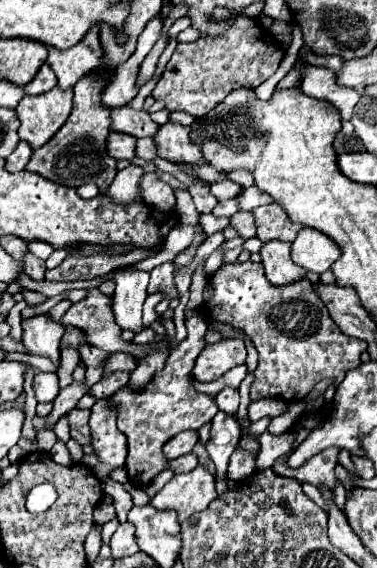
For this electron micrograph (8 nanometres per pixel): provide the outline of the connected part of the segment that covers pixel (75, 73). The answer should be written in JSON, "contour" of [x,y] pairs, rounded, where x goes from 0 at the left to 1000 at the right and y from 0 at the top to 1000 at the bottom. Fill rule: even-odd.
{"contour":[[[241,49],[210,81],[167,88],[167,95],[156,95],[156,88],[130,88],[125,113],[146,123],[156,155],[178,158],[194,155],[220,134],[257,130],[268,123],[268,102],[273,81],[263,74],[263,49]]]}

